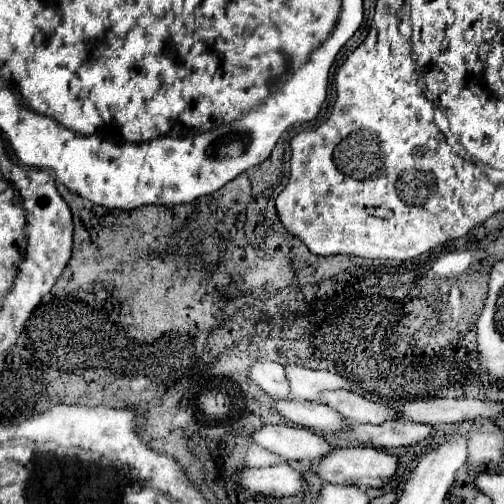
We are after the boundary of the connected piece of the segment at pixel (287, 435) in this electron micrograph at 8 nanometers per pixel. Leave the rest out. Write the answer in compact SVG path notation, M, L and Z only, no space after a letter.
M286 424L262 426L252 434L252 442L282 456L284 460L318 460L330 450L318 434Z

